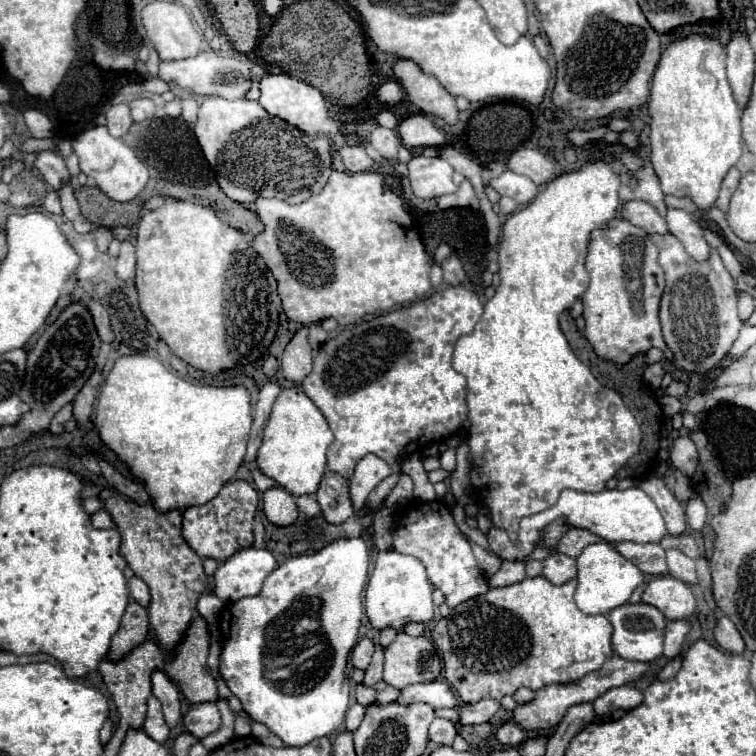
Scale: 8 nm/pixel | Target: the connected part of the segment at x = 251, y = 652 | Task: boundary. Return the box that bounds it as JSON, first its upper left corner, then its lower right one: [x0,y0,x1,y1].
[219,536,371,746]

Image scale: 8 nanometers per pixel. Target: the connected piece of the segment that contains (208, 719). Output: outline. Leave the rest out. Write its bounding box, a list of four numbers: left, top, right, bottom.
[183,702,221,738]

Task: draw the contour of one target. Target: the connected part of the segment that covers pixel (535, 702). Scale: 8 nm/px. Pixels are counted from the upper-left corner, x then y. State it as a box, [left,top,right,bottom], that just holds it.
[513,656,649,732]

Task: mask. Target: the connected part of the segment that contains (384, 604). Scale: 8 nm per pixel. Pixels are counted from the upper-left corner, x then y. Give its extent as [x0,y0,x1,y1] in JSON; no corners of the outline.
[365,550,433,628]

